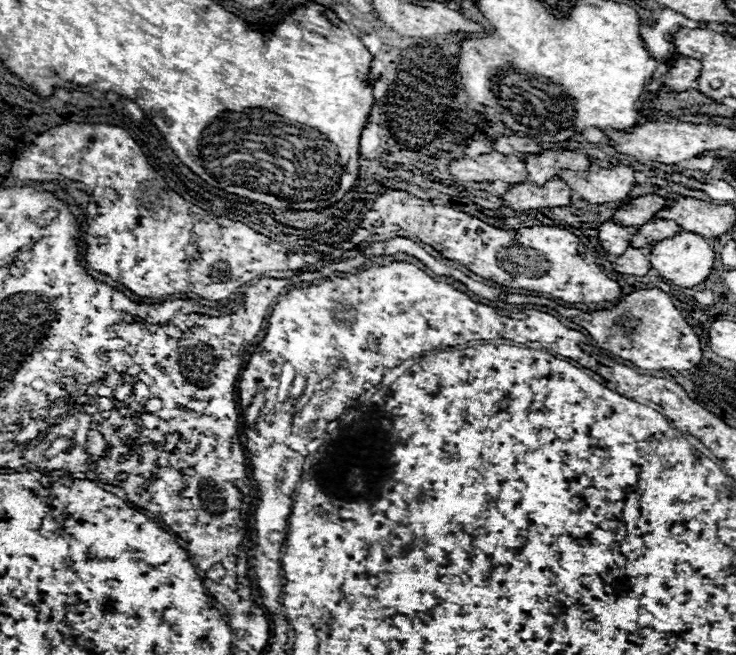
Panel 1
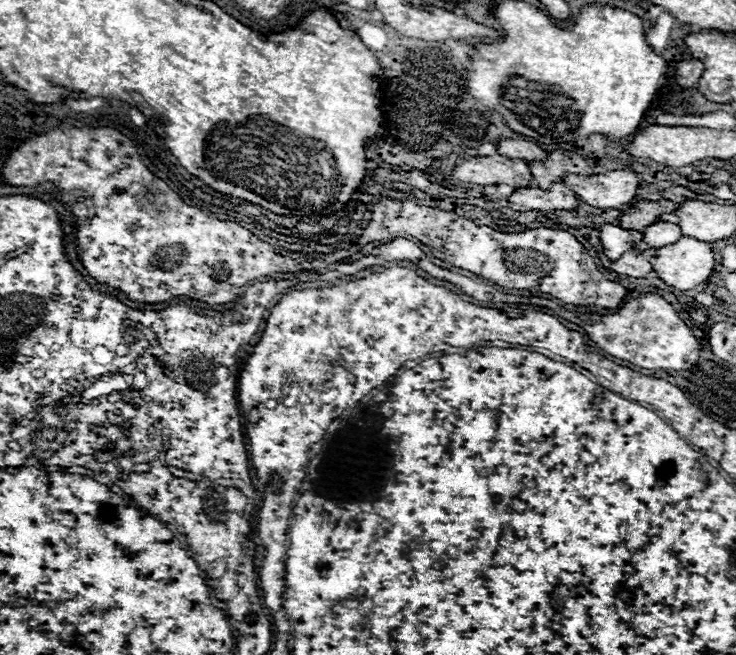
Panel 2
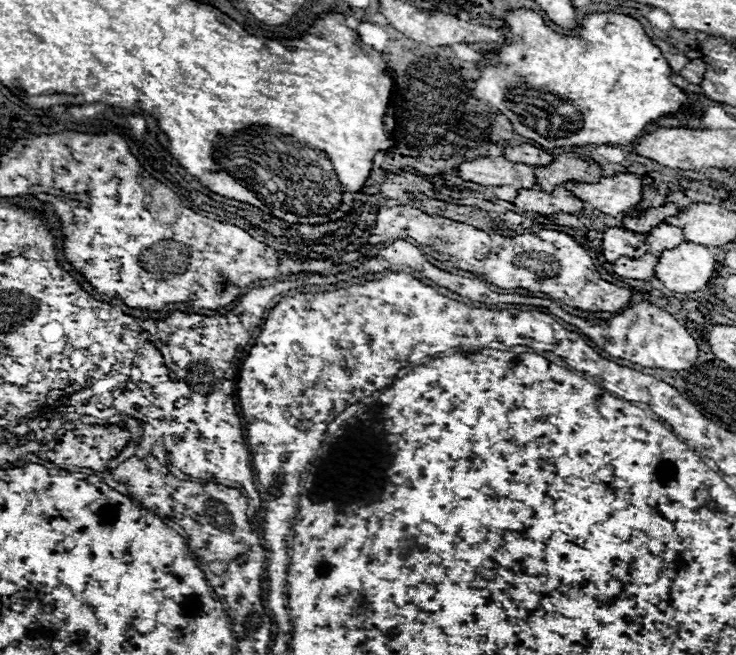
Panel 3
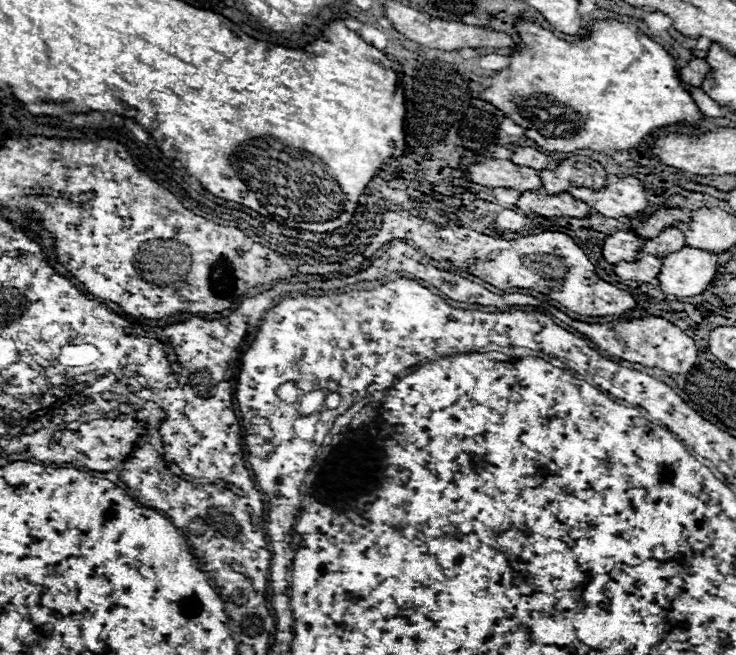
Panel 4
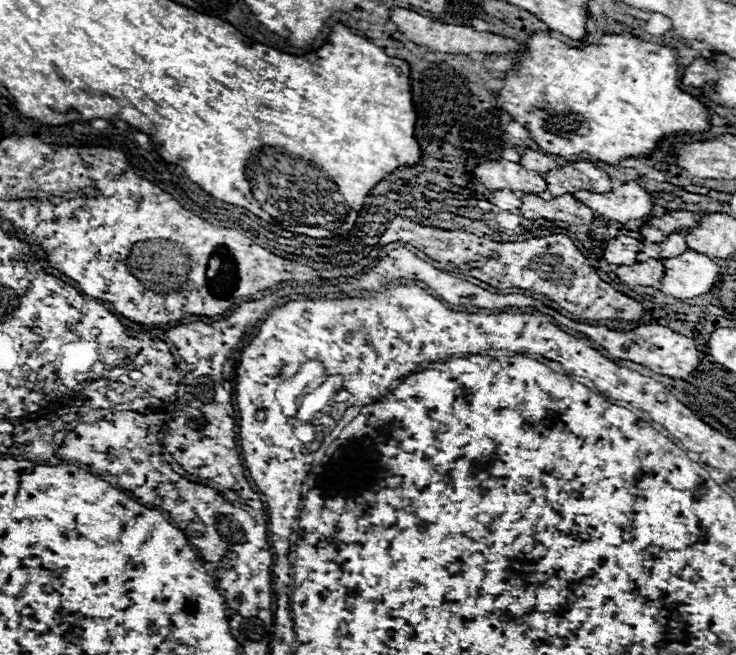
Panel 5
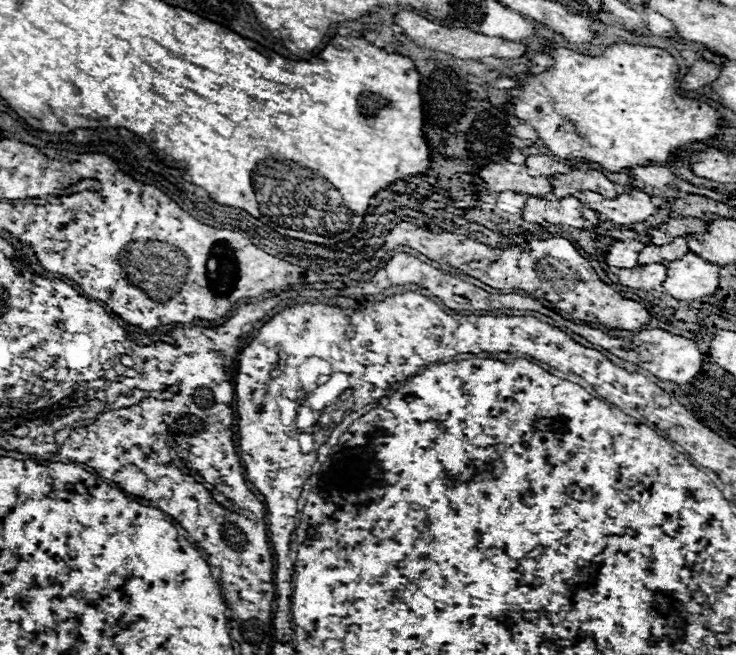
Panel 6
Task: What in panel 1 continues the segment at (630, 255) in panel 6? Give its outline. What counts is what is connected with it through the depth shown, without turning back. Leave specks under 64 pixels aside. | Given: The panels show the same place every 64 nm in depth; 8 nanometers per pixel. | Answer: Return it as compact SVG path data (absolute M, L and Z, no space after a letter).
M604 222L600 226L600 244L612 256L622 256L630 248L630 240L638 230L634 226L620 226L616 222Z

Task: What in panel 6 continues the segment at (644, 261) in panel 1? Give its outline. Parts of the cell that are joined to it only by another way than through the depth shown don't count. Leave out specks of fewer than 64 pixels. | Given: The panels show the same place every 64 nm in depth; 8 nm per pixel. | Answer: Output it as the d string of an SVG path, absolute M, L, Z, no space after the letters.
M638 266L632 270L624 268L612 268L612 272L618 276L622 286L636 288L636 290L656 290L666 280L666 266Z

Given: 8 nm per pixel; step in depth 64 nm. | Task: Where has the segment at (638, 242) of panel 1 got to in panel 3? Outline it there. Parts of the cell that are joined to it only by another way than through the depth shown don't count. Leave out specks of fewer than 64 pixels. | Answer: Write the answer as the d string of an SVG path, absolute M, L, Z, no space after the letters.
M660 224L654 228L644 242L644 252L662 252L662 250L672 250L684 240L684 234L680 228L670 226L670 224Z

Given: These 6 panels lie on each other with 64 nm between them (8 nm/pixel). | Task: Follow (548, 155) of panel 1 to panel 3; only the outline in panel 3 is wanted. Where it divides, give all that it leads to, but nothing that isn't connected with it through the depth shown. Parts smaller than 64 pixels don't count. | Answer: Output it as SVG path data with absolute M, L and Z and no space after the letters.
M572 152L554 158L552 166L540 166L534 170L540 188L550 194L556 186L564 186L570 180L576 182L598 182L600 166L594 160L582 160Z

